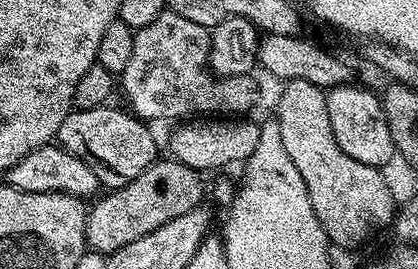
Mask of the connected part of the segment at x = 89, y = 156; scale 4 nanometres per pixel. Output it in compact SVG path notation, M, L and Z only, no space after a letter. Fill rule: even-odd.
M110 104L86 110L70 110L56 136L56 141L67 152L79 156L79 160L83 160L83 164L95 172L102 187L109 190L118 190L121 186L131 184L139 172L159 158L157 142L152 132L145 127L148 125L128 109L116 110L115 106Z

